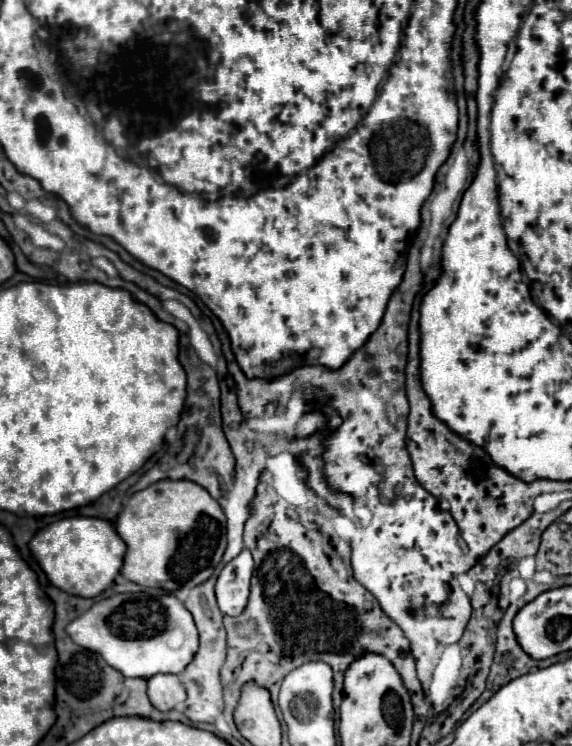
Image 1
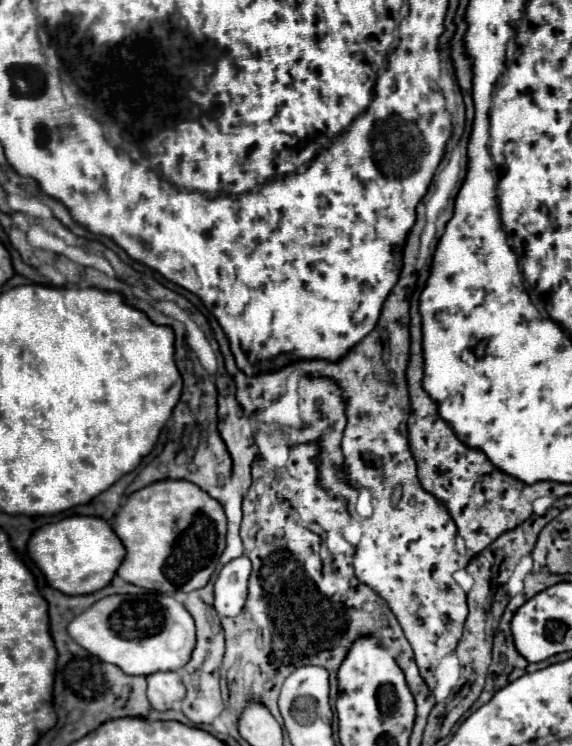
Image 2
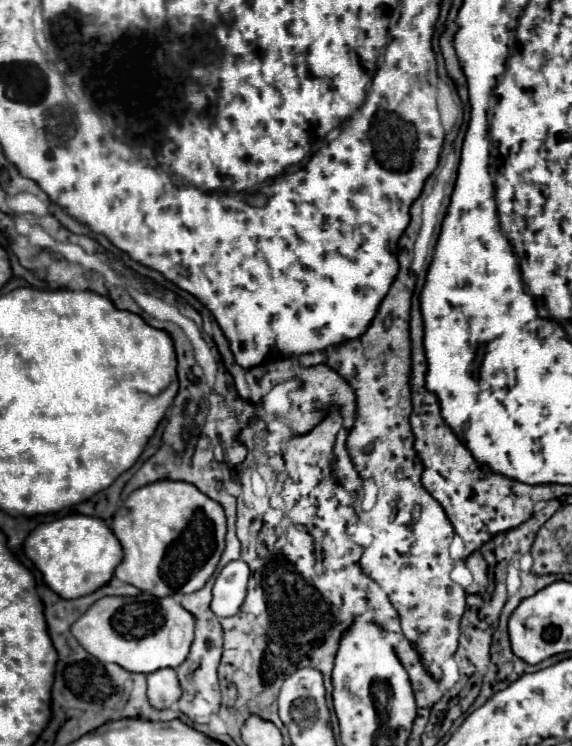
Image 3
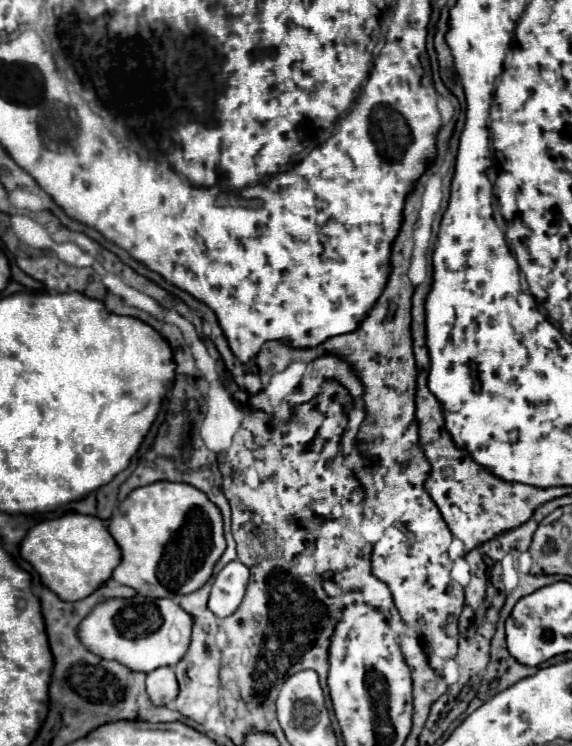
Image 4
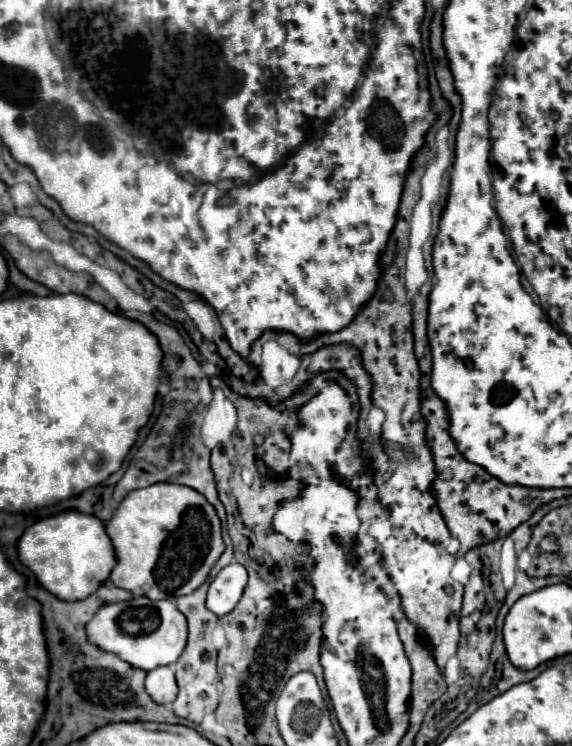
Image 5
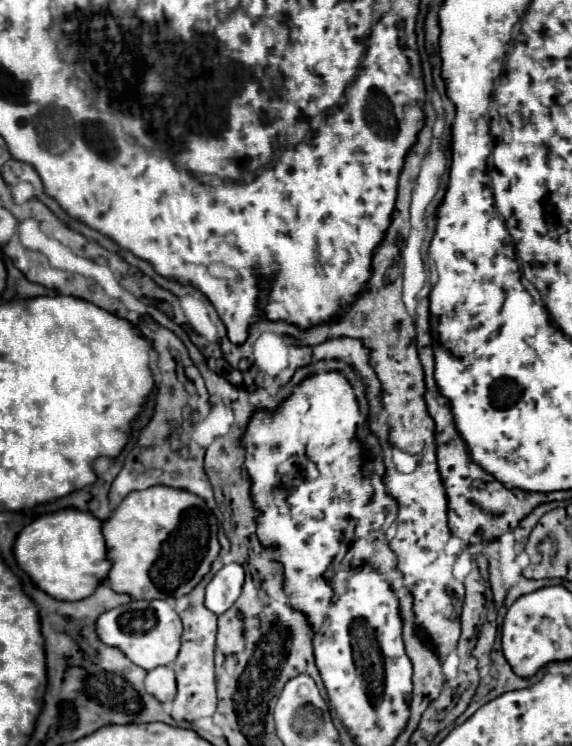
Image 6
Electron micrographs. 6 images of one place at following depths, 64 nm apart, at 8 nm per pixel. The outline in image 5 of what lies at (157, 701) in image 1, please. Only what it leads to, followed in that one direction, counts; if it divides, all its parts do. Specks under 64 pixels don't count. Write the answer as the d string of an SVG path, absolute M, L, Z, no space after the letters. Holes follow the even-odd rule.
M158 666L146 676L146 692L156 704L172 704L176 698L176 678L170 666Z

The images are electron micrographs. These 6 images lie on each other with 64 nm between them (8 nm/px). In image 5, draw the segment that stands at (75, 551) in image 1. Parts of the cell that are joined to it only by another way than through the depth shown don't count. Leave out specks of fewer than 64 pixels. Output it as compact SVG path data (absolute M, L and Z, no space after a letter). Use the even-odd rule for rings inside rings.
M78 510L44 518L26 528L18 542L18 556L20 562L36 574L38 582L60 600L88 598L102 582L108 580L112 568L116 566L116 554L112 540L104 530L104 522Z

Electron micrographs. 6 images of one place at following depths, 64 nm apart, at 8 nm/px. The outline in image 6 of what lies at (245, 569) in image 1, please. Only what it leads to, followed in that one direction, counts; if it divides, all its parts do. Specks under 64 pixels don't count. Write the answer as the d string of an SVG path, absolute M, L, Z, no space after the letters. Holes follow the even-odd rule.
M226 564L206 586L206 608L214 614L224 614L238 600L244 584L244 568L240 564Z

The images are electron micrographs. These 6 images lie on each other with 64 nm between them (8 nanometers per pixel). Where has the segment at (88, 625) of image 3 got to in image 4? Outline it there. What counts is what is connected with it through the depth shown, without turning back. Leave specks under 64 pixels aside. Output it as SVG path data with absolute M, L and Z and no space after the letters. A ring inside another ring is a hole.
M148 596L112 598L96 604L96 608L80 622L78 638L96 656L116 660L134 672L152 672L160 666L178 664L190 644L192 616L174 600L154 600Z

